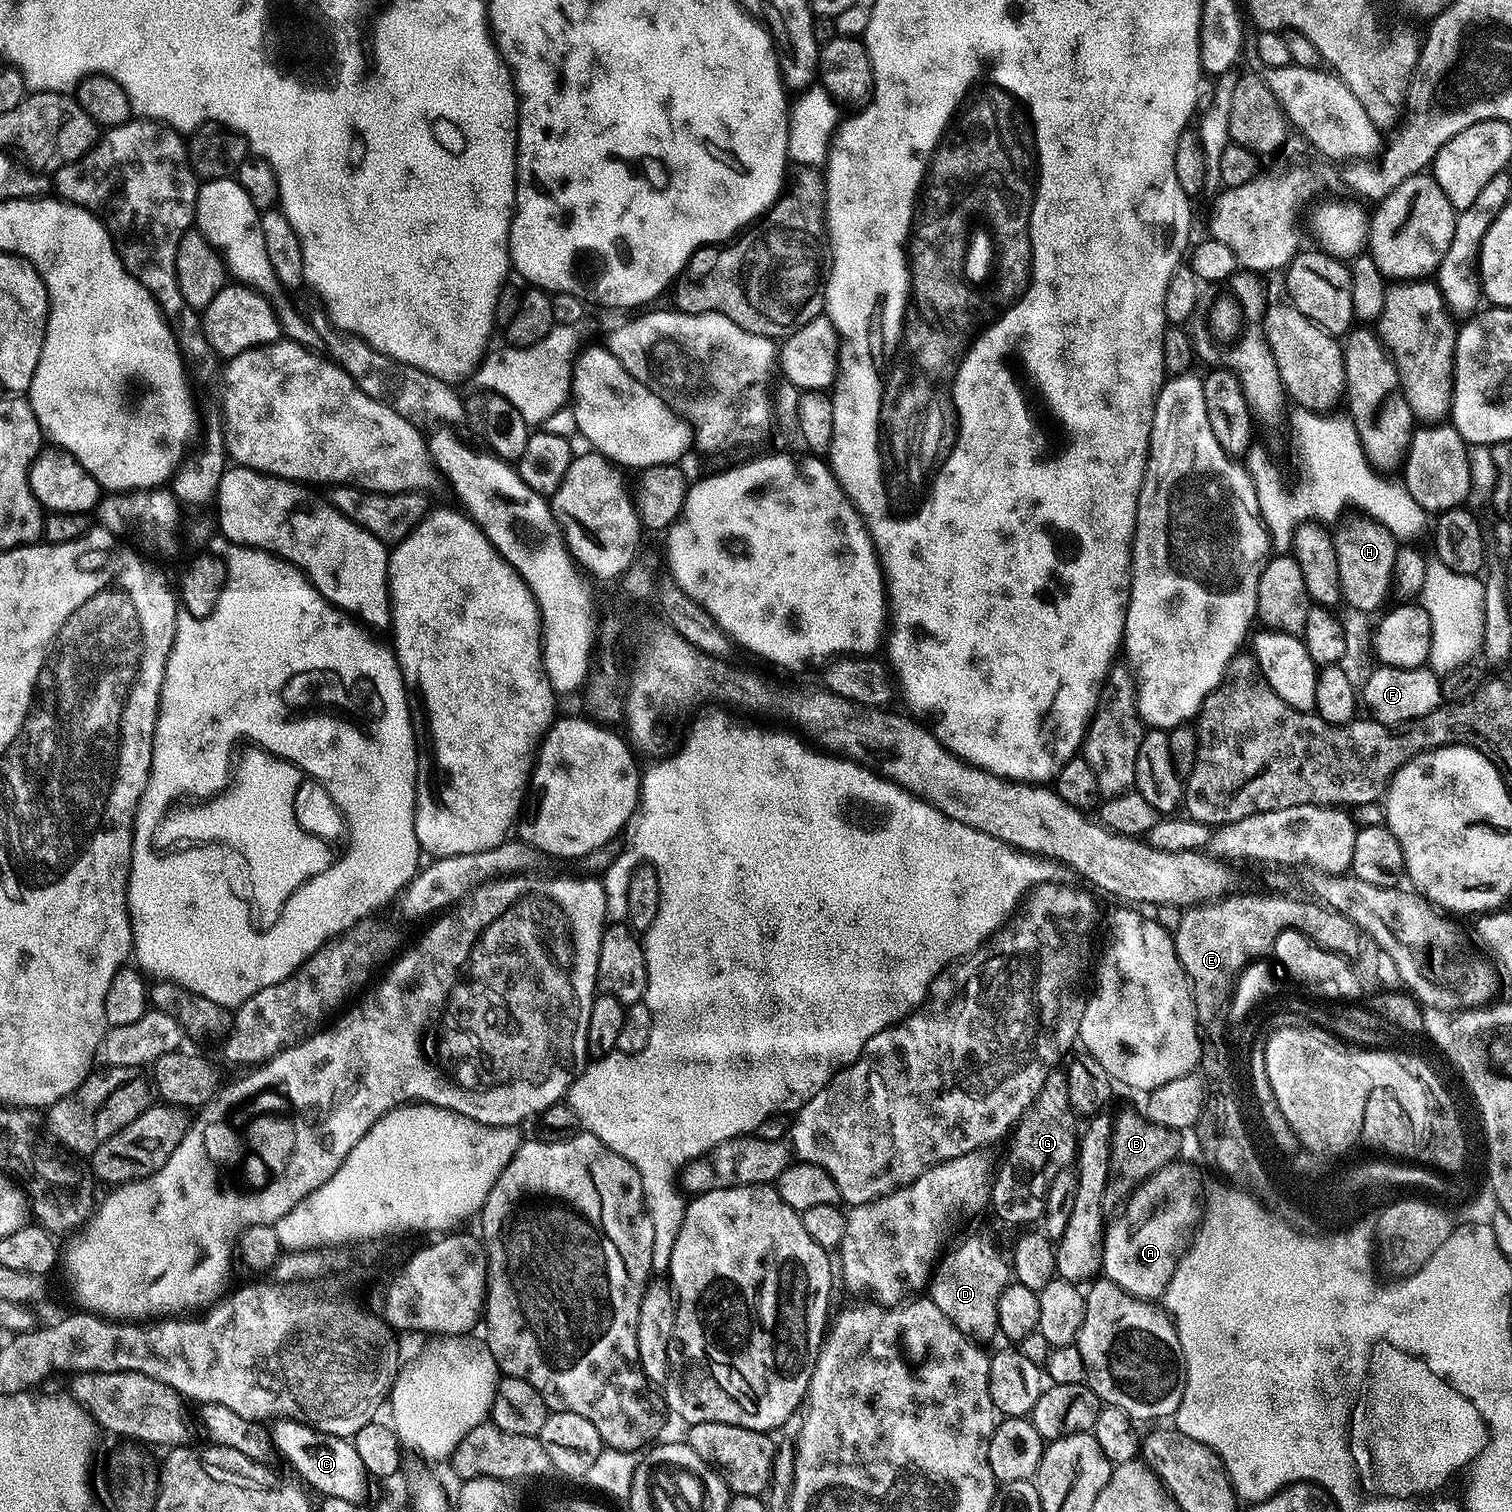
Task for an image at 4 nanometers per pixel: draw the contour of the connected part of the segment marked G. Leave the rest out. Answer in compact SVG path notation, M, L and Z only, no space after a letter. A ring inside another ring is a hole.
M1053 1070L1051 1074L1046 1078L1046 1082L1042 1086L1042 1090L1035 1098L1034 1103L1030 1108L1028 1108L1026 1115L1019 1121L1018 1130L1020 1128L1020 1133L1016 1136L1016 1141L1012 1144L1012 1149L1004 1156L1004 1165L997 1167L994 1172L994 1179L992 1181L992 1198L990 1201L991 1211L996 1211L996 1216L1000 1220L1005 1220L1008 1224L1024 1224L1027 1220L1039 1221L1044 1215L1044 1199L1046 1194L1050 1190L1050 1182L1054 1182L1054 1174L1058 1174L1058 1170L1069 1167L1075 1161L1076 1150L1078 1147L1078 1127L1076 1128L1076 1123L1078 1123L1078 1117L1075 1112L1072 1111L1070 1106L1070 1094L1066 1090L1066 1075L1063 1071Z

